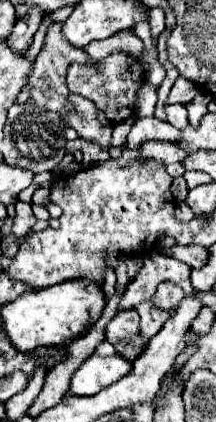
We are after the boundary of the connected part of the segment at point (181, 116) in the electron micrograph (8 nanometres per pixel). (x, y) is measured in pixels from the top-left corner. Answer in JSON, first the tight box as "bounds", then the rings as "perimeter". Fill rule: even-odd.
{"bounds":[165,103,189,129],"perimeter":[[[175,103],[175,105],[165,105],[165,115],[167,115],[167,121],[177,127],[177,129],[183,129],[189,121],[187,121],[187,109],[185,105],[181,103]]]}

